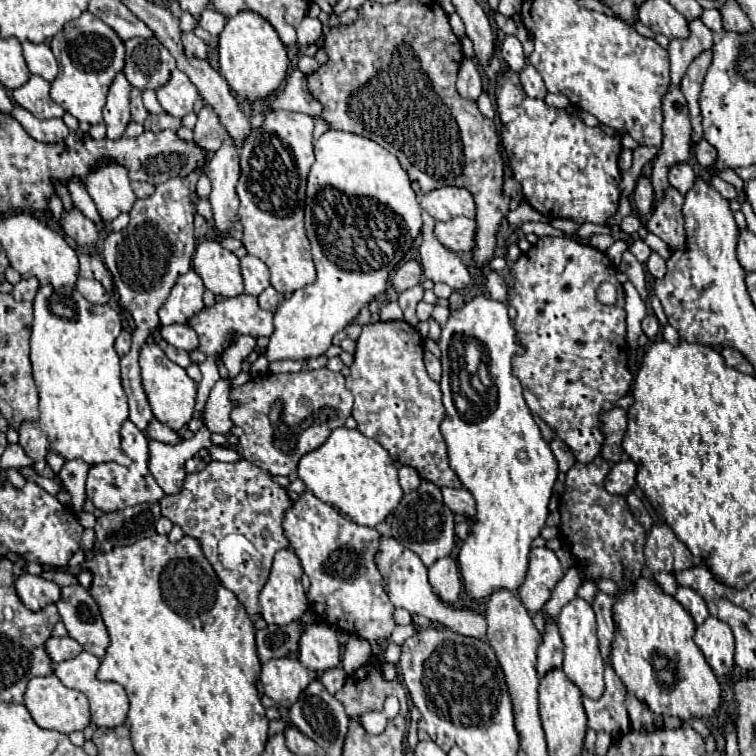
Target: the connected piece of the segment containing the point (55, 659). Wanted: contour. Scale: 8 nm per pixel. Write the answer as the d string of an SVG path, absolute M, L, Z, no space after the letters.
M50 637L46 641L46 653L50 655L50 661L56 665L60 661L72 659L82 653L82 645L76 643L72 637Z

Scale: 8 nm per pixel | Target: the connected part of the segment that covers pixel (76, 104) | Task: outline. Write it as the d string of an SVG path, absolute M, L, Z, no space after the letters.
M84 11L80 19L70 21L50 43L60 73L52 81L50 97L68 113L72 113L80 123L86 121L90 125L102 123L102 109L106 105L108 89L114 81L114 77L124 67L124 41L118 37L118 33L102 23L96 15L90 11Z

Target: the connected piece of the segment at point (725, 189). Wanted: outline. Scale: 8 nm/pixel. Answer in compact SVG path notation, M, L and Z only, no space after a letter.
M712 177L710 181L708 181L724 199L728 199L728 201L732 201L732 199L736 199L736 191L734 191L734 187L730 185L730 183L726 183L724 179L720 179L720 177Z

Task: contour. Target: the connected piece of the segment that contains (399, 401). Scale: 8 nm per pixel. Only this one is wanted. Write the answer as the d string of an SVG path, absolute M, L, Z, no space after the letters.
M406 321L364 325L350 377L346 377L346 387L354 395L352 417L358 423L358 431L380 443L394 461L414 467L422 479L432 481L436 487L460 487L458 475L448 465L446 443L440 433L440 421L446 417L442 391L428 377L422 353L424 341Z

